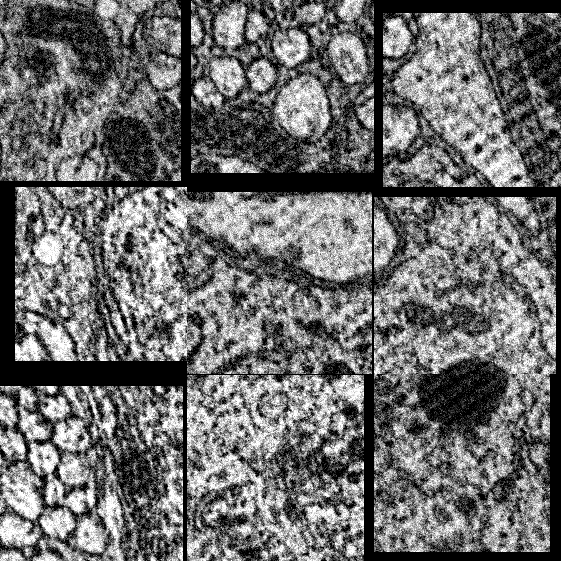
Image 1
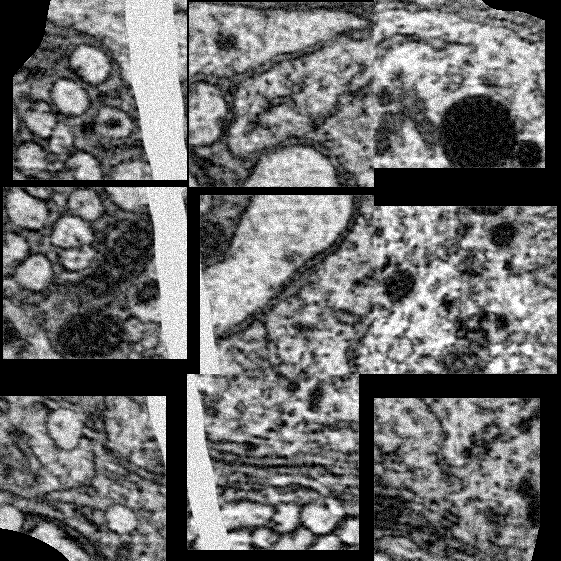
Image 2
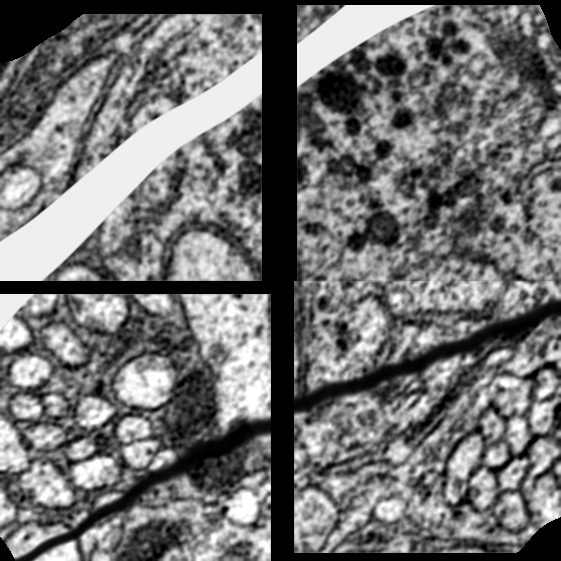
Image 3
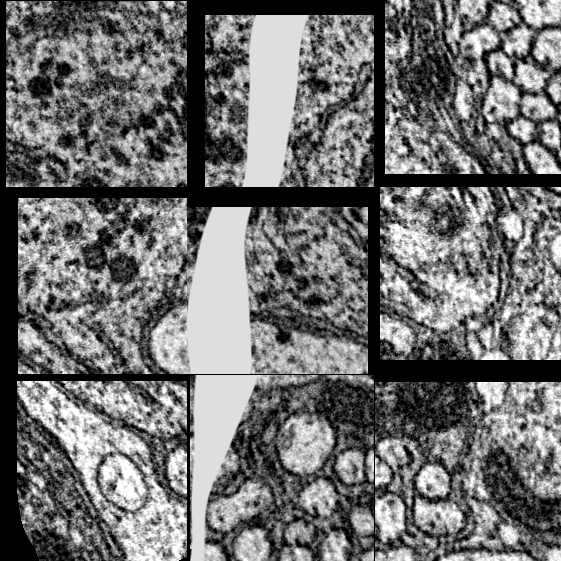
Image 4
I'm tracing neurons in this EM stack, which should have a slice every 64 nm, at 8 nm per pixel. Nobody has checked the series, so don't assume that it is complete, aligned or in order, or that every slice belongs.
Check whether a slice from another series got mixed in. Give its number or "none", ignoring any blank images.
none

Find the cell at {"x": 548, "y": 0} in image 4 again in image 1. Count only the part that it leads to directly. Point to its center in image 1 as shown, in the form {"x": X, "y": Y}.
{"x": 13, "y": 530}

